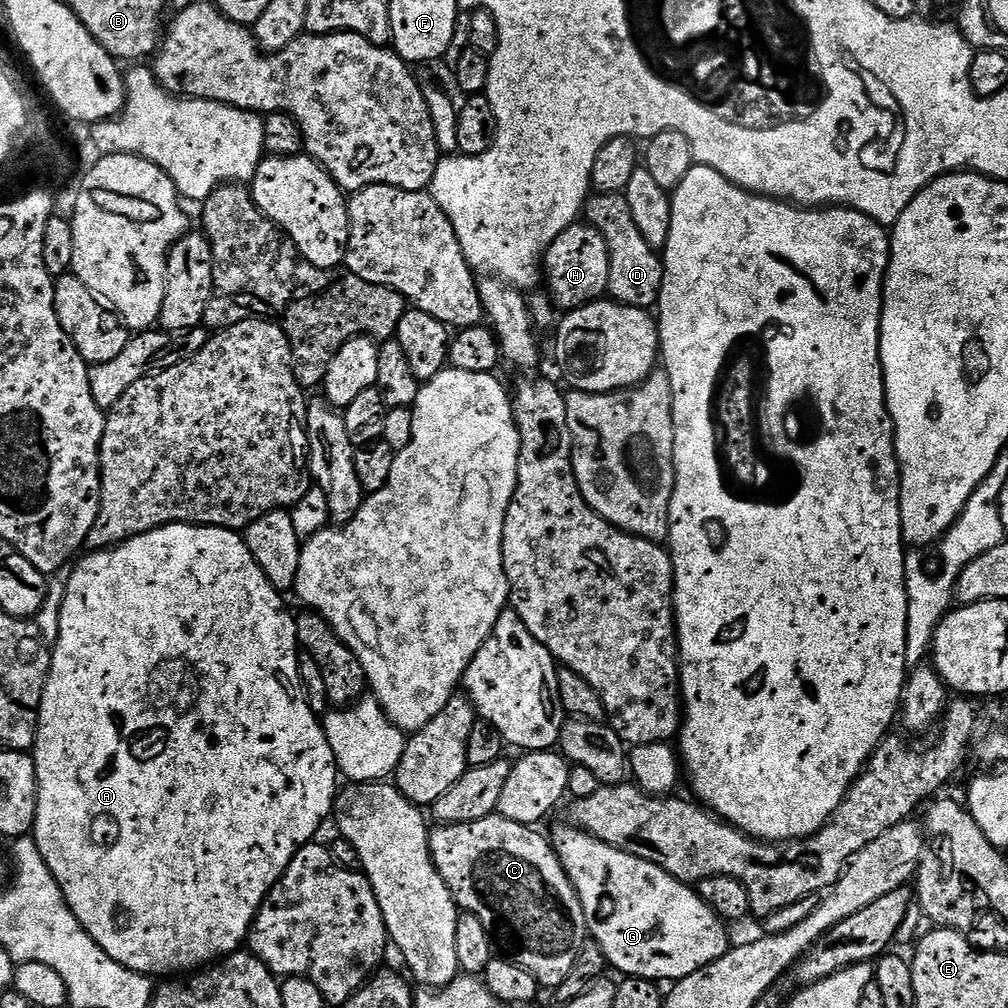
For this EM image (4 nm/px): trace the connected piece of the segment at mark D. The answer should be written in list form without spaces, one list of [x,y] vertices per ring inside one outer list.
[[[618,192],[593,195],[586,204],[586,220],[597,228],[602,238],[606,238],[612,255],[612,277],[607,295],[617,304],[645,310],[655,309],[662,290],[664,261],[661,253],[650,247],[642,234],[638,234],[638,226],[634,226],[634,214],[630,214],[626,198]]]

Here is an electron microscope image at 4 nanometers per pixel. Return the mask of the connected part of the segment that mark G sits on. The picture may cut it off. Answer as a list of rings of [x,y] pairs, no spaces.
[[[579,830],[571,831],[551,833],[550,843],[582,902],[591,939],[604,951],[605,961],[624,972],[620,974],[637,980],[675,982],[702,971],[707,964],[728,953],[730,941],[724,929],[727,928],[725,921],[702,902],[693,885],[666,874],[654,862],[619,852],[614,846]]]

